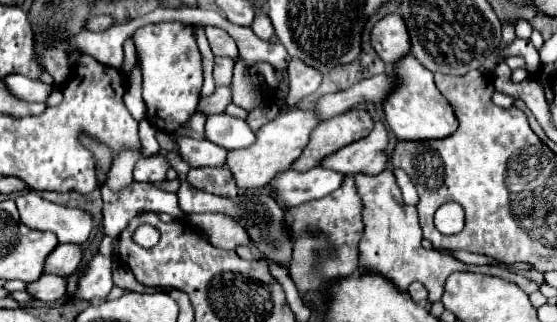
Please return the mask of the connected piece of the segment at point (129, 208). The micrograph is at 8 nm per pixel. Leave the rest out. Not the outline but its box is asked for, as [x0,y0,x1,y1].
[99,173,185,237]

